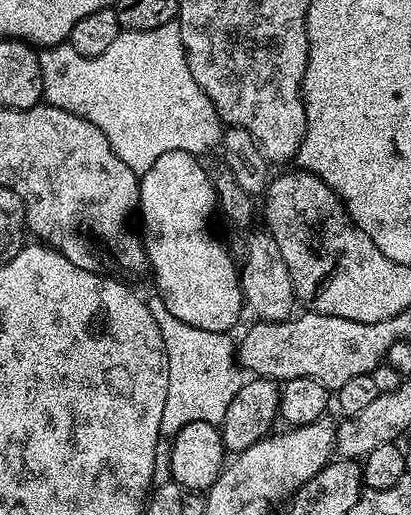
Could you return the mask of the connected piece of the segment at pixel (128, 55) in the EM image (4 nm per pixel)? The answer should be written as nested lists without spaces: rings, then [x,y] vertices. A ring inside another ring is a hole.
[[[178,23],[157,26],[157,30],[120,31],[119,36],[113,38],[113,43],[96,56],[77,54],[70,42],[64,42],[54,48],[43,48],[39,52],[39,61],[43,100],[54,108],[93,122],[93,126],[97,126],[97,130],[109,138],[109,146],[113,146],[117,158],[121,158],[121,162],[125,162],[125,166],[137,174],[147,172],[149,166],[161,158],[161,154],[169,154],[173,150],[204,154],[222,141],[225,125],[213,102],[189,70],[187,51],[183,49]]]

